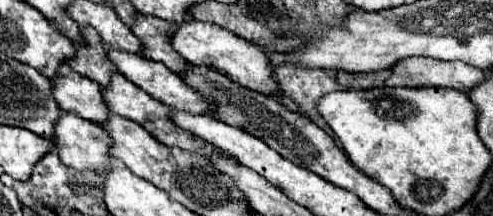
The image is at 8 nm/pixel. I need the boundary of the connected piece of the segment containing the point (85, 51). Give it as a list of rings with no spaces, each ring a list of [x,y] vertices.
[[[91,26],[80,27],[82,36],[86,38],[86,46],[76,46],[78,56],[68,60],[70,68],[76,70],[78,74],[98,82],[100,86],[110,84],[110,76],[116,72],[116,66],[106,54],[106,46],[100,38],[100,34]]]

